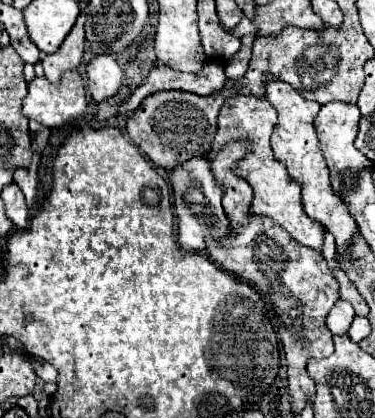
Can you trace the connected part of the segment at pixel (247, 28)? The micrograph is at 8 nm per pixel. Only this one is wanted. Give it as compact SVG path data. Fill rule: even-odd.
M243 16L243 20L241 20L233 30L229 30L229 32L235 34L235 38L241 38L241 36L245 36L245 34L257 34L257 26L255 26L249 18Z

